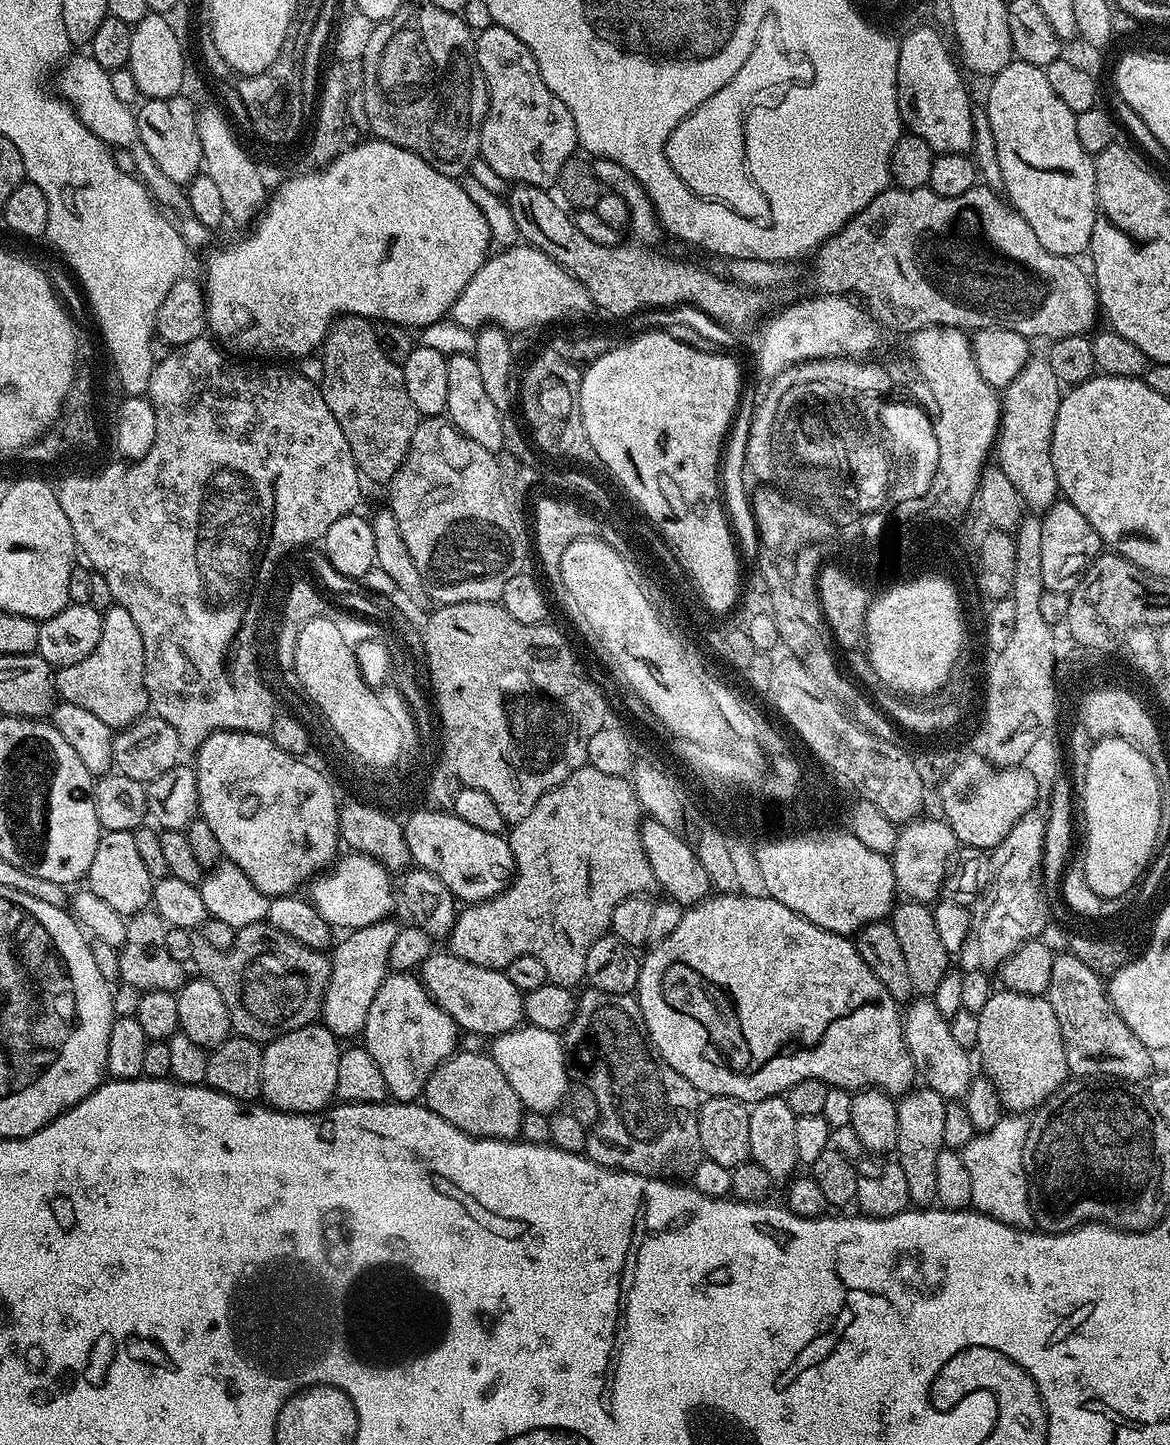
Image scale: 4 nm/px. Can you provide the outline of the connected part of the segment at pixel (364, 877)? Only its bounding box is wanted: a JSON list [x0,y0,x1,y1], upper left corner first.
[311,851,393,930]

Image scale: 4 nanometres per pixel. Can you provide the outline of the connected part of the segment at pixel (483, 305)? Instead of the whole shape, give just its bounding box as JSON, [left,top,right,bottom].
[450,242,594,334]

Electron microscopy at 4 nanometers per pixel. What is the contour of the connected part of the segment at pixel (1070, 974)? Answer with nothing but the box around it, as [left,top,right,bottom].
[1046,951,1153,1082]

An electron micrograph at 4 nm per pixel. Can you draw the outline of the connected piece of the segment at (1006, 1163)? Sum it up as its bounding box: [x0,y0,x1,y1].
[962,1114,1033,1229]

